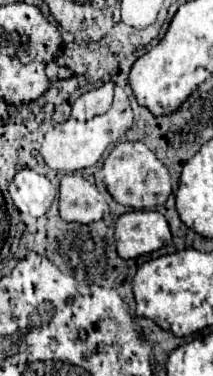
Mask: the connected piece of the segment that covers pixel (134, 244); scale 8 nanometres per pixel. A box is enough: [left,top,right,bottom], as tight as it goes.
[116,211,172,259]

